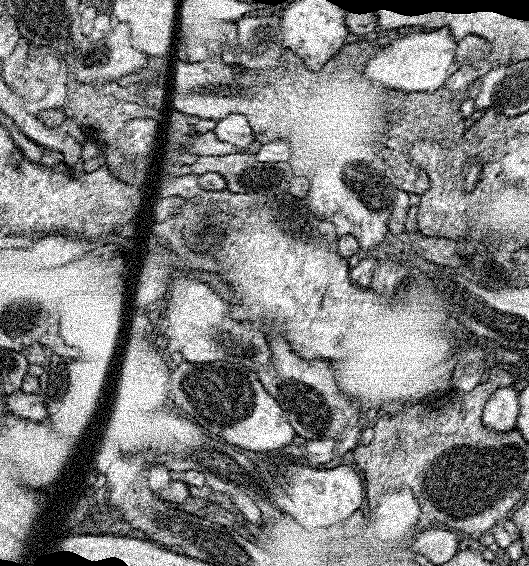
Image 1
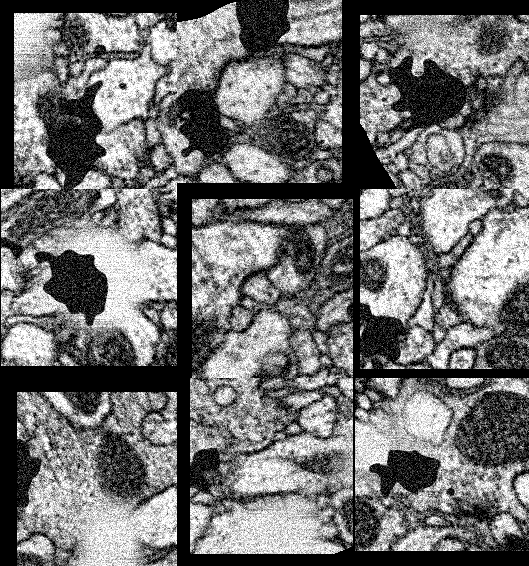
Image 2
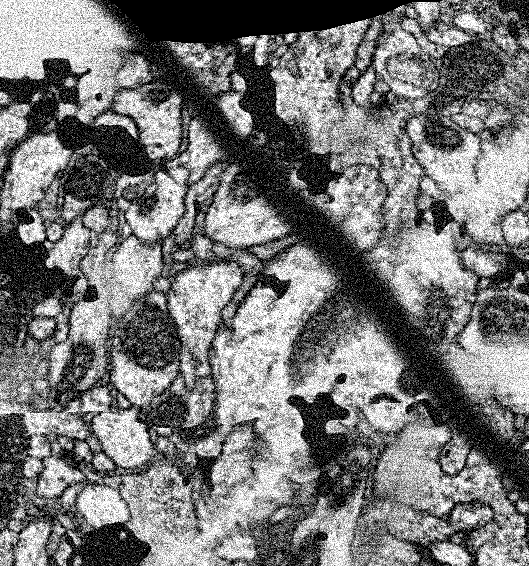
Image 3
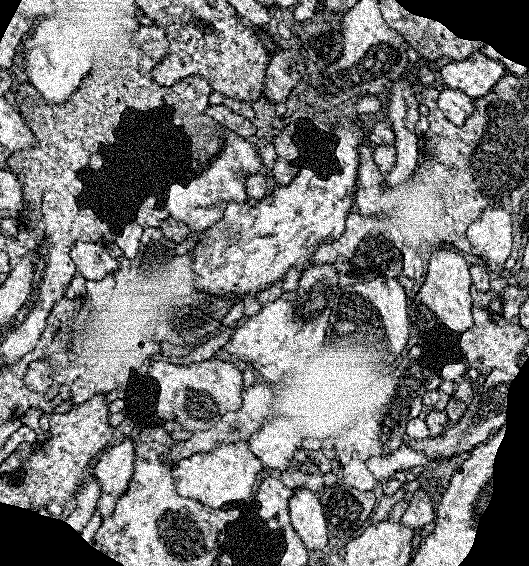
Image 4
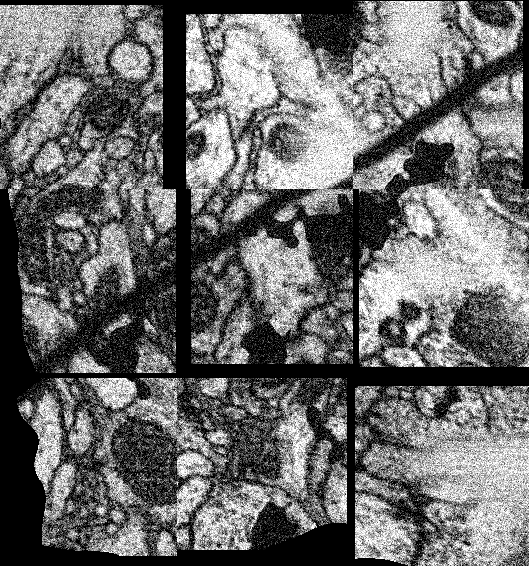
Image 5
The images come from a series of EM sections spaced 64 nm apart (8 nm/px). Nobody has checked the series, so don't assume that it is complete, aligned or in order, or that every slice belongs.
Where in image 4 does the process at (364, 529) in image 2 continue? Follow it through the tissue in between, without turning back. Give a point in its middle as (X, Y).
(368, 246)

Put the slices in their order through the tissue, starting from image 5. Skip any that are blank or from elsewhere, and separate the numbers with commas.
5, 3, 2, 1, 4

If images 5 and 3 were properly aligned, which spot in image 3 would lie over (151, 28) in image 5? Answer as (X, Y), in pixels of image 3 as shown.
(143, 100)

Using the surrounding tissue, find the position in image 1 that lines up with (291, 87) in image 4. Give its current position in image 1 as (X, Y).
(443, 262)

